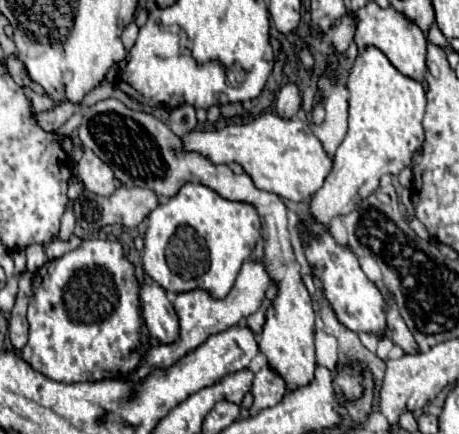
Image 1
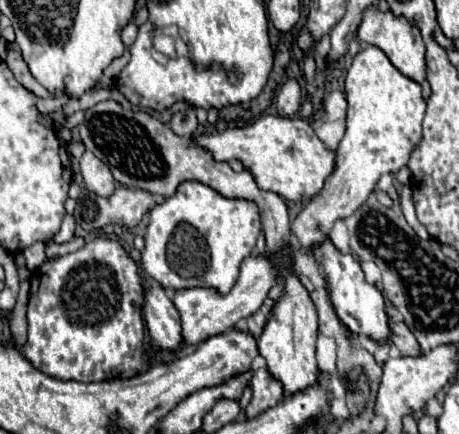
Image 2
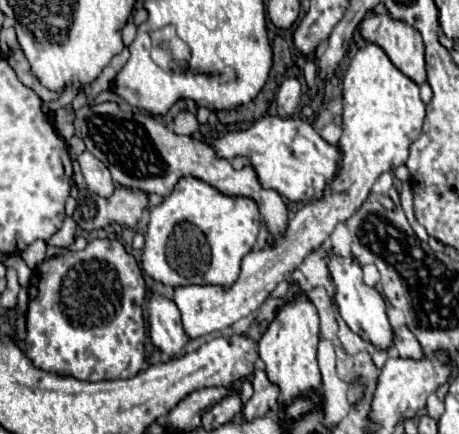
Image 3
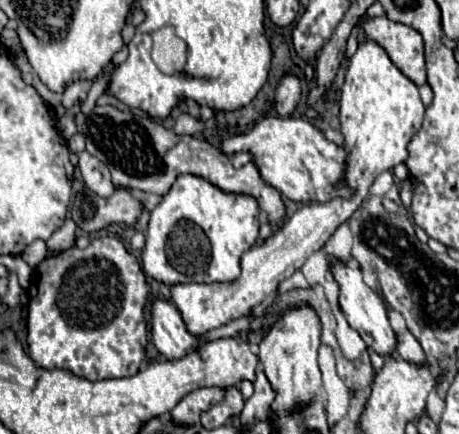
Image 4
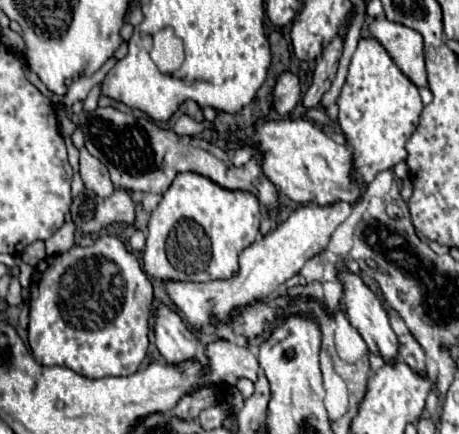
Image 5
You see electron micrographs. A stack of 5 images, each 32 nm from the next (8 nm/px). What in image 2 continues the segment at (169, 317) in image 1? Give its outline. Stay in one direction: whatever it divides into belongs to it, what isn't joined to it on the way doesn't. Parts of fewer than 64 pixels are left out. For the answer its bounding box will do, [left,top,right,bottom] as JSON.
[144,286,182,350]

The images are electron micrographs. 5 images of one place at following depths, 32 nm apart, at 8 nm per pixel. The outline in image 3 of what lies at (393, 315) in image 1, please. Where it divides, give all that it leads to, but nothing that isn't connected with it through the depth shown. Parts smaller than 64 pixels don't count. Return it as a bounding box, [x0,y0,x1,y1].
[394,326,424,358]

